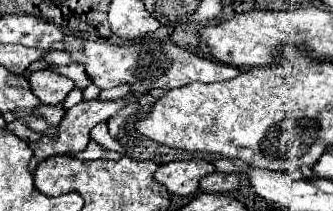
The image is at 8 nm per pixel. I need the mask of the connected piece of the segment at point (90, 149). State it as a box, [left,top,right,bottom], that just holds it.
[68,141,123,161]

